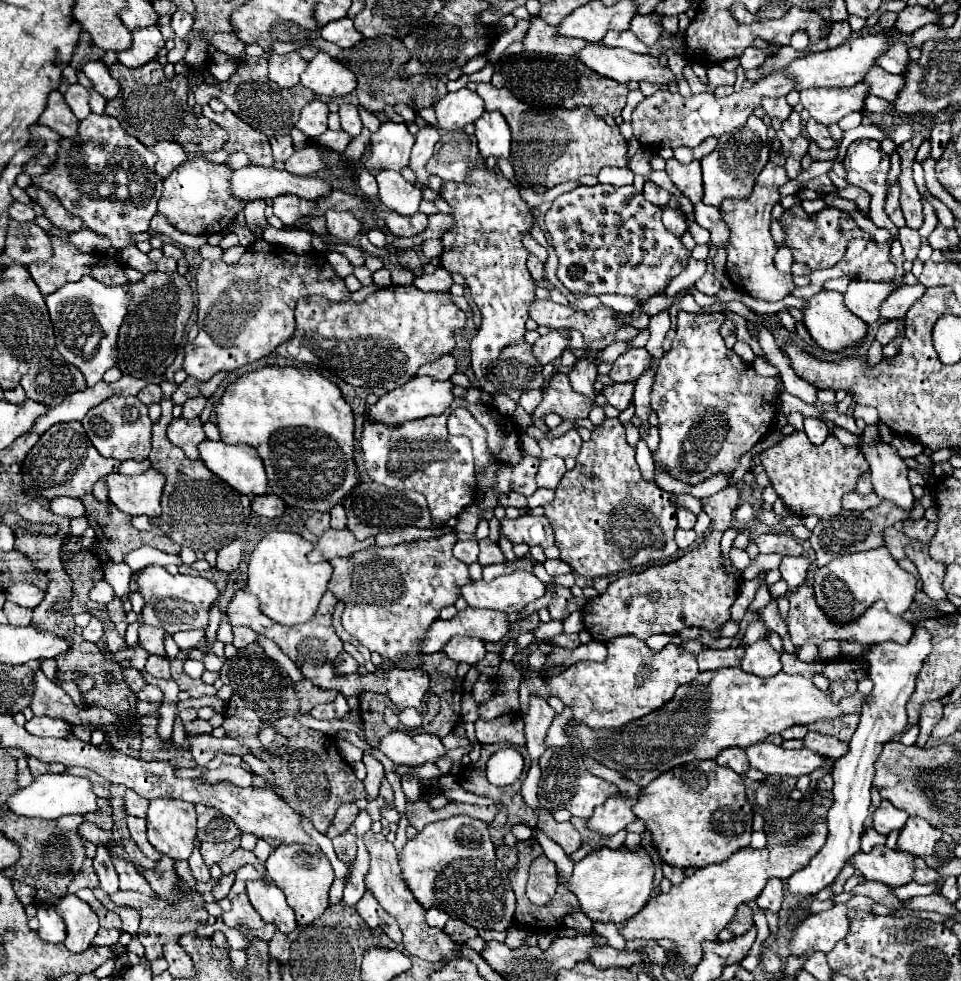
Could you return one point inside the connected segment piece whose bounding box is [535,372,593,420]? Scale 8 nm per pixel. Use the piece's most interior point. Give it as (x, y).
(559, 397)

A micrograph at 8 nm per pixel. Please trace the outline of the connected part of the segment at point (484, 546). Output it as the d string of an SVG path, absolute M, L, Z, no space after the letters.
M491 538L481 540L481 542L479 542L479 548L481 548L481 554L479 554L479 564L481 564L481 566L505 562L505 556L503 556L501 548L499 548Z

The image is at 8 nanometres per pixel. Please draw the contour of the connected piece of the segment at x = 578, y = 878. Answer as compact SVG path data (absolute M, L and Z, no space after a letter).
M639 844L637 852L627 848L605 848L603 852L605 854L599 854L595 850L575 864L571 876L571 892L575 892L581 902L583 914L587 914L591 920L623 924L625 920L635 916L651 898L655 866L643 844Z

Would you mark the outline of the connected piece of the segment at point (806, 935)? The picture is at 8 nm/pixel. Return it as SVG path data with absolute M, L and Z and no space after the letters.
M853 896L845 904L835 904L833 908L811 914L805 920L801 920L789 938L789 954L791 956L805 956L809 950L829 954L833 946L847 934L849 930L849 918L845 916L847 908L857 910L871 910L873 900L867 896Z

